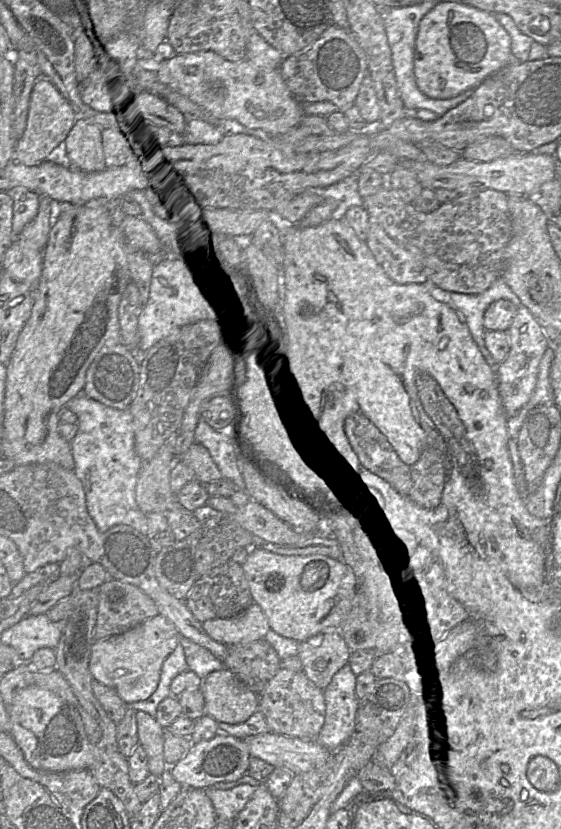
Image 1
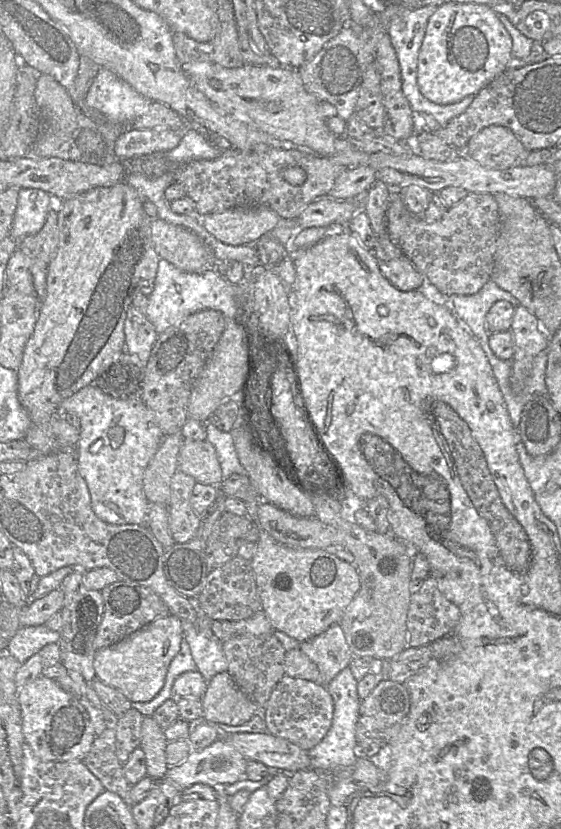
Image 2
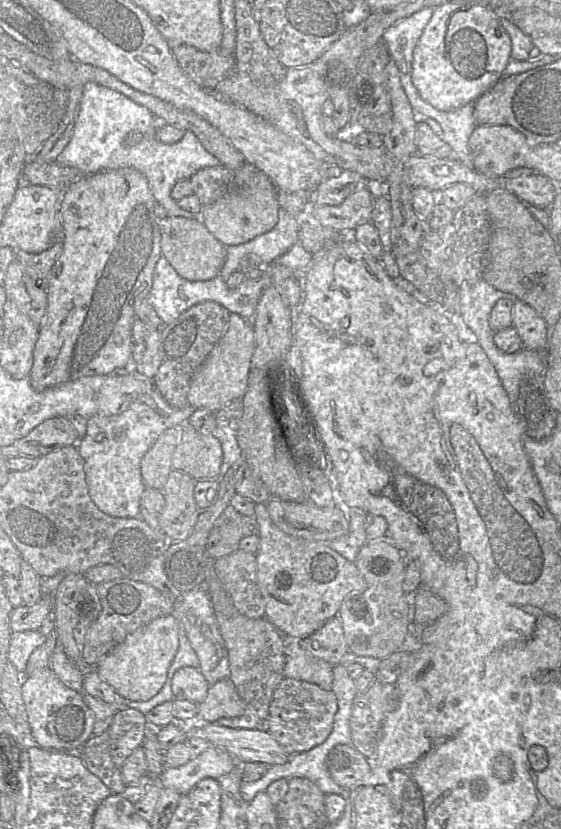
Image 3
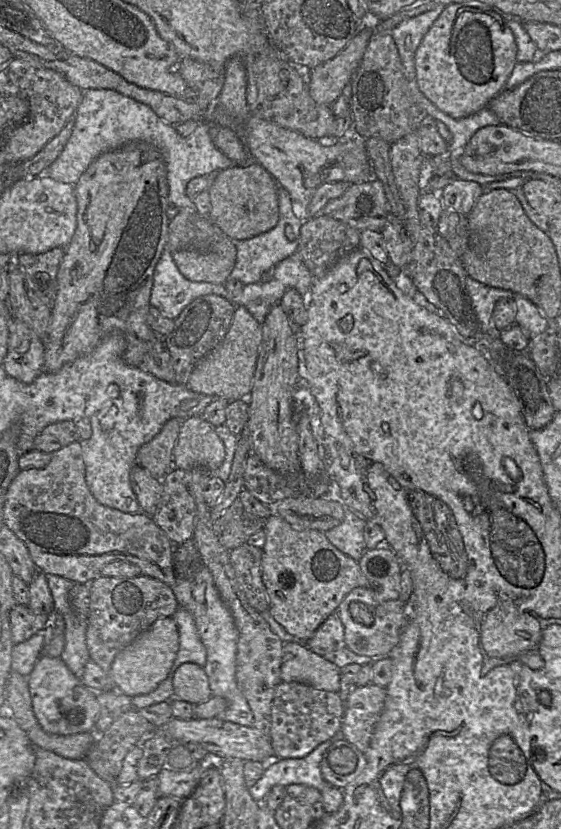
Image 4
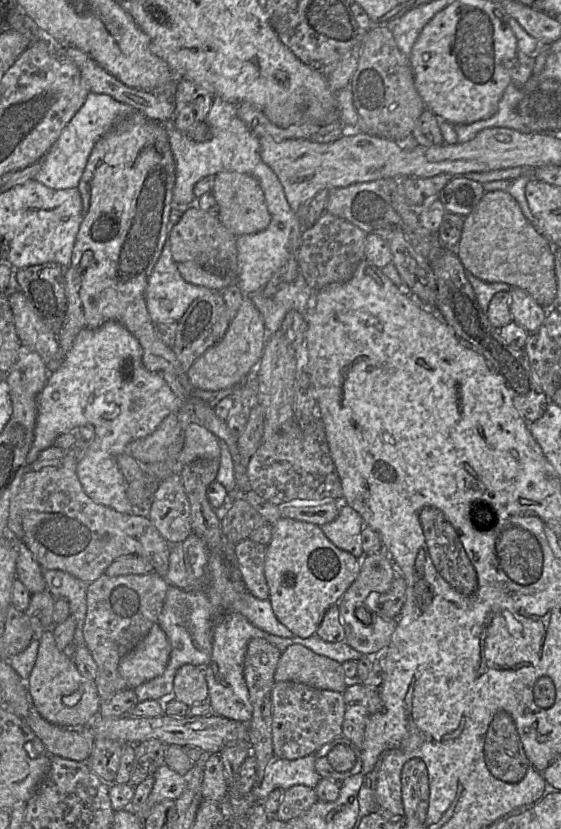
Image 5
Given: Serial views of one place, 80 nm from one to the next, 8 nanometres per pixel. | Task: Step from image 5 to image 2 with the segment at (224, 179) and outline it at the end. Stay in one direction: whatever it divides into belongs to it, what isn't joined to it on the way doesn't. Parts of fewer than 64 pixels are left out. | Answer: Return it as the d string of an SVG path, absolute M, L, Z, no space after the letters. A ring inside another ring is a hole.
M266 206L233 208L203 215L202 226L228 245L255 243L275 228L280 217Z

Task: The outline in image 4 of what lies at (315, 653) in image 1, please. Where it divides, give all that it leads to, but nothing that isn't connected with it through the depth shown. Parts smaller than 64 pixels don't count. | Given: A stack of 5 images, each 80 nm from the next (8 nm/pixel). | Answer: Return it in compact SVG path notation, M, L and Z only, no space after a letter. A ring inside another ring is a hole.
M338 612L329 615L305 643L318 655L346 647L344 626Z

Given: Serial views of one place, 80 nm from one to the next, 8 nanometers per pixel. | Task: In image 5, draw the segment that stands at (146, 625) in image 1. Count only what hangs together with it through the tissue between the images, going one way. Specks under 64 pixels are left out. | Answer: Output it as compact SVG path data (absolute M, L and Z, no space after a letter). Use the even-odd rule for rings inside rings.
M157 622L139 644L119 662L118 670L127 688L135 689L163 674L170 653L170 642Z

